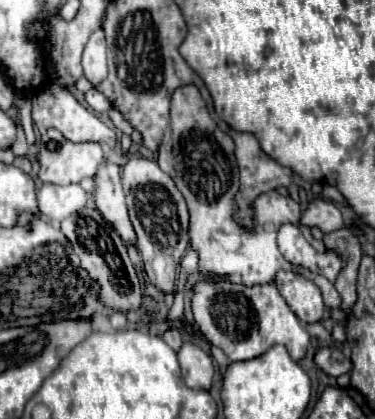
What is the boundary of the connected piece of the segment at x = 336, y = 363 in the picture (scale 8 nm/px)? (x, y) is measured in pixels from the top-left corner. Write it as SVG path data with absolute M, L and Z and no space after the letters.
M320 348L314 356L314 362L318 364L318 368L322 368L326 374L334 378L348 374L352 370L352 360L346 358L338 348Z

